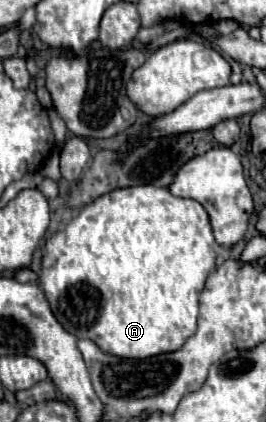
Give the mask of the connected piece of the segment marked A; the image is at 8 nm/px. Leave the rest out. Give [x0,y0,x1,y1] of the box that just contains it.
[39,185,217,359]

